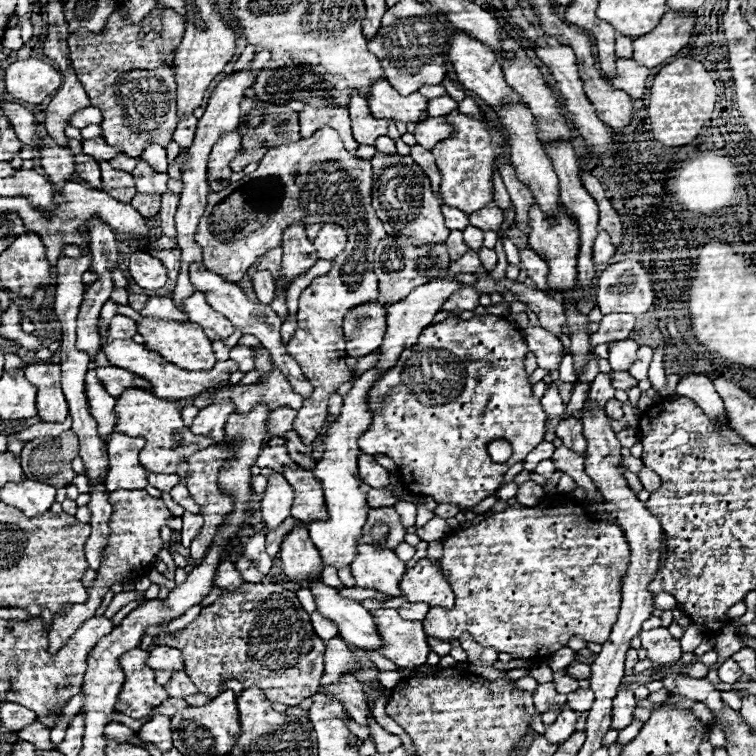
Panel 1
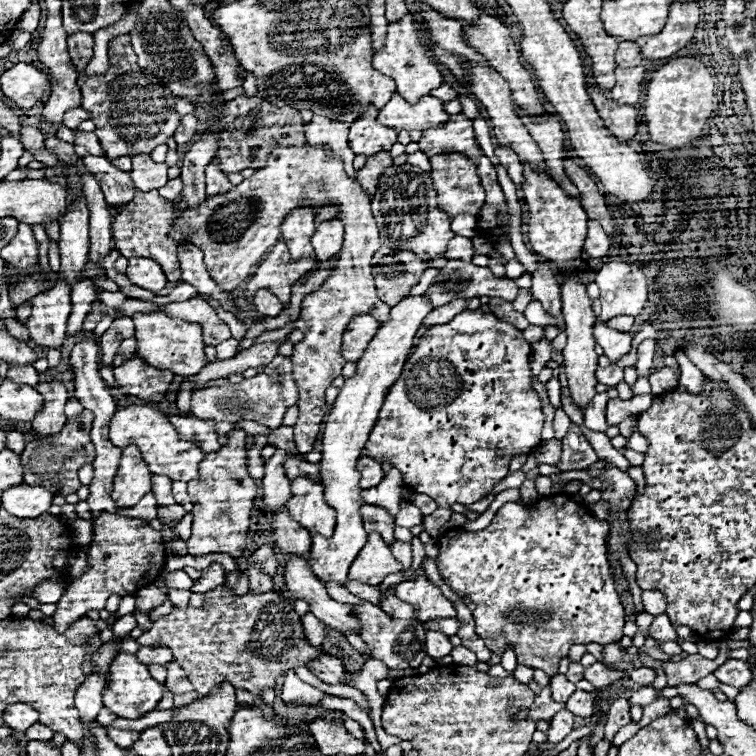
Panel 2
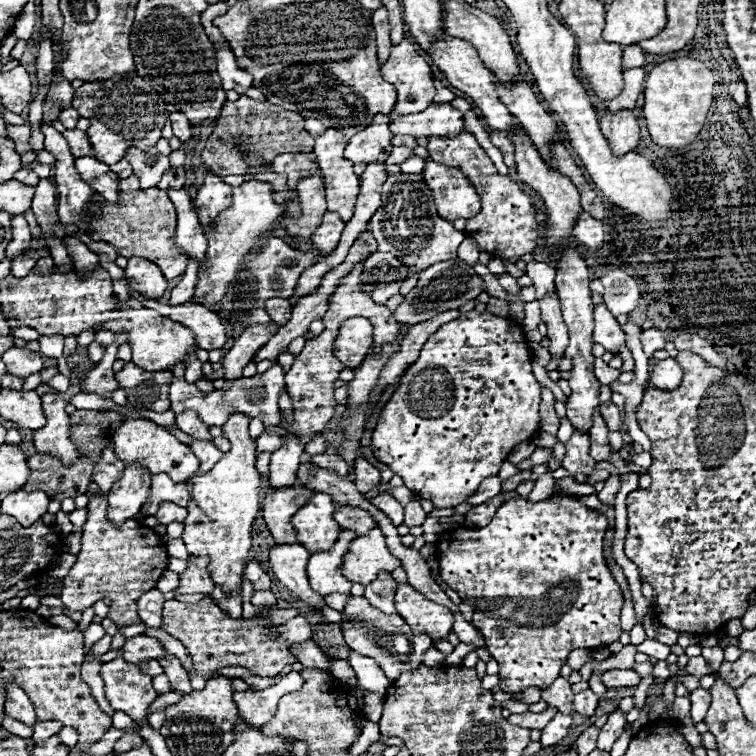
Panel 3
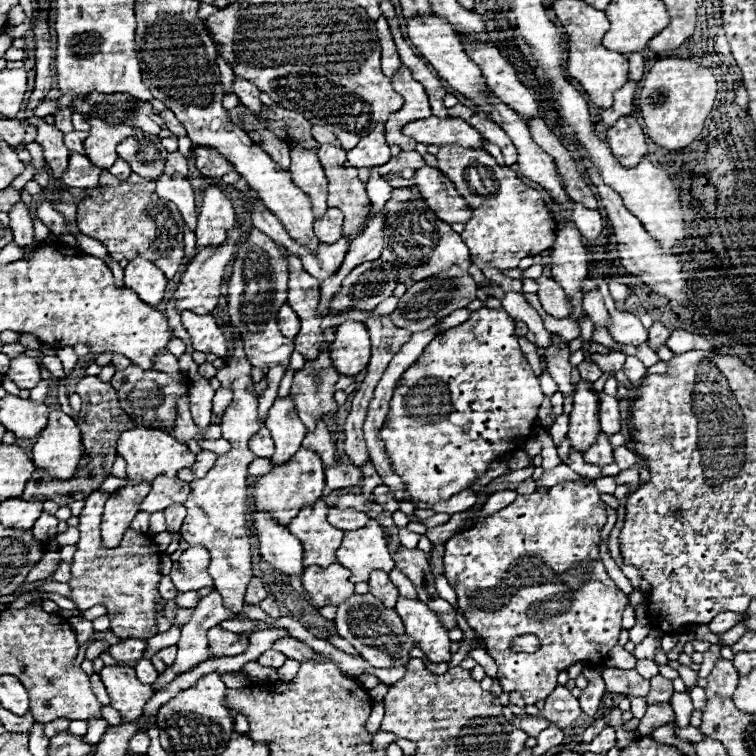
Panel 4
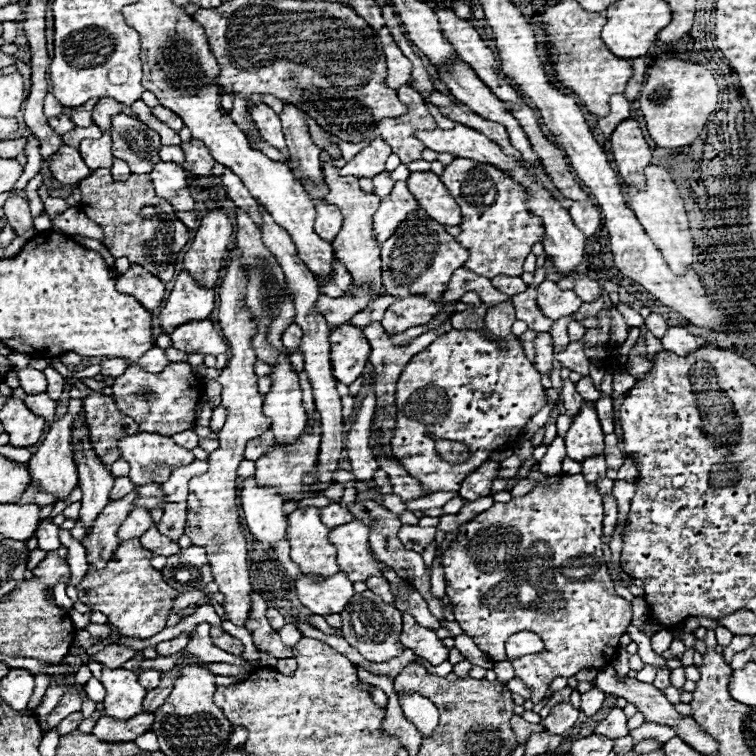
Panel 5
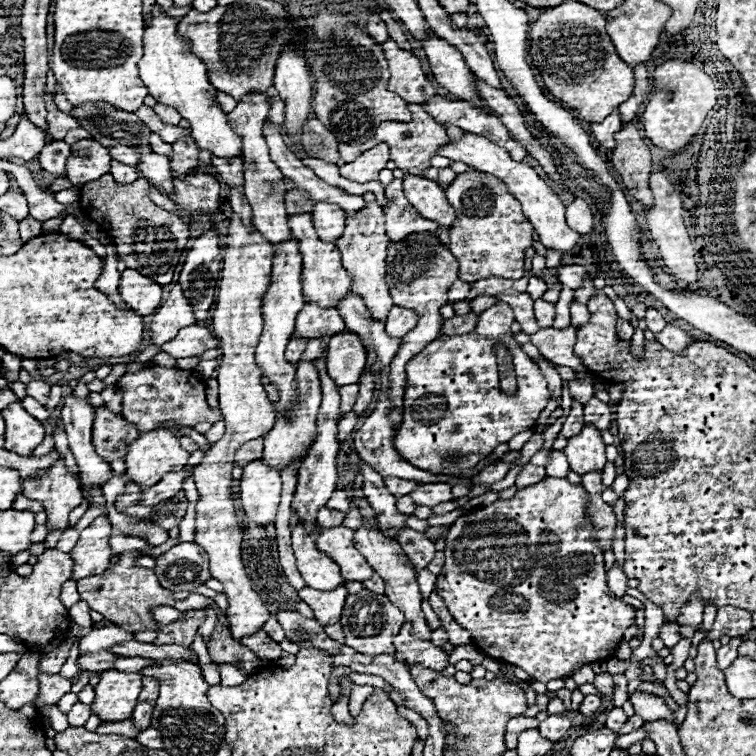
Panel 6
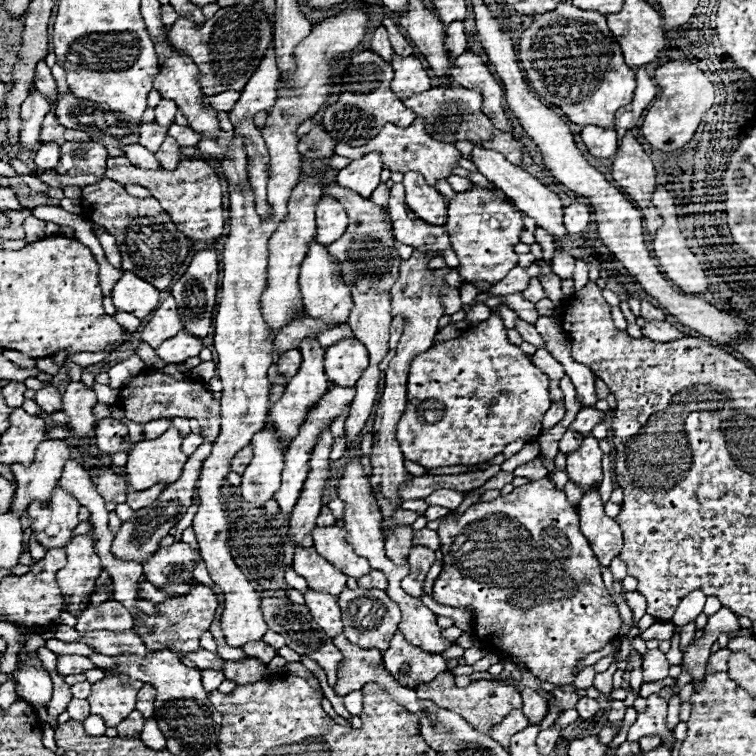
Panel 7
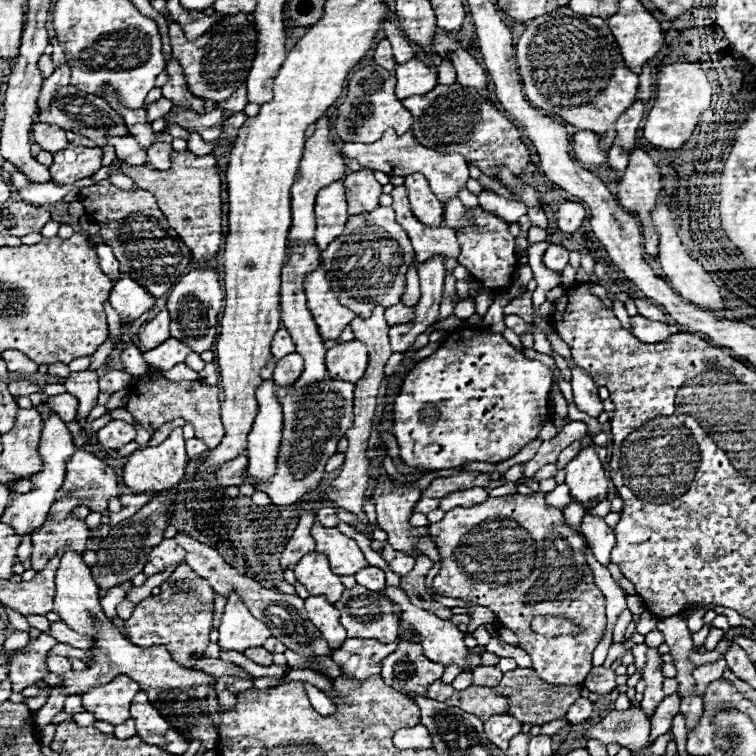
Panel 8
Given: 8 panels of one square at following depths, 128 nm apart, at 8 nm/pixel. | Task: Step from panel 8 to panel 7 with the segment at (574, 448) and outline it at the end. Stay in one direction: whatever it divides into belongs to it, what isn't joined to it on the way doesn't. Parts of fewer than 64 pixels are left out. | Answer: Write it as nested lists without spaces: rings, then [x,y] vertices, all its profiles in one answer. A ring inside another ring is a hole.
[[[568,428],[566,434],[562,436],[562,440],[558,442],[558,446],[560,446],[560,450],[562,450],[564,454],[574,452],[574,448],[578,448],[580,444],[582,444],[582,434],[580,434],[580,432],[574,432],[572,428]]]

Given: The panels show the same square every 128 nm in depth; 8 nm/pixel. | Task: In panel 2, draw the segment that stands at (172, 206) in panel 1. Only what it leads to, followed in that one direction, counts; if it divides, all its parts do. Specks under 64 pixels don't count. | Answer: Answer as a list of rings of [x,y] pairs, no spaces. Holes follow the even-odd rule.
[[[180,178],[168,180],[168,184],[162,186],[162,188],[158,188],[158,192],[160,192],[160,196],[164,196],[166,200],[174,202],[174,200],[180,198],[180,192],[182,192],[182,180],[180,180]]]

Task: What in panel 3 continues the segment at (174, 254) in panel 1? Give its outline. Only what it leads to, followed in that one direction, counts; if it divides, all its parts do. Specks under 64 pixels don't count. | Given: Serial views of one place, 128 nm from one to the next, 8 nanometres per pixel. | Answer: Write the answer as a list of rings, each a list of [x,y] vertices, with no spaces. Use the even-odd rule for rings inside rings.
[[[136,176],[120,180],[120,190],[122,190],[122,200],[118,204],[94,204],[88,208],[88,234],[94,240],[104,240],[112,244],[120,256],[130,258],[130,256],[142,256],[154,264],[158,264],[168,280],[184,274],[186,270],[186,256],[174,250],[174,230],[176,230],[176,212],[166,196],[166,192],[158,188],[148,188],[142,190],[138,184]],[[124,206],[132,206],[132,210],[120,210]]]

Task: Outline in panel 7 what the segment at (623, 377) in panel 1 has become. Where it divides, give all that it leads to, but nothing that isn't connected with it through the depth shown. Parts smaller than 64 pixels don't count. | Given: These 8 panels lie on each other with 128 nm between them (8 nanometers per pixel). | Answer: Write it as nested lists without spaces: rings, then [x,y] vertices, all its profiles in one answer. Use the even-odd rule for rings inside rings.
[[[518,320],[518,322],[516,322],[516,330],[520,332],[520,336],[522,336],[526,342],[534,344],[536,348],[544,348],[544,346],[546,346],[546,344],[544,344],[544,338],[536,332],[536,328],[534,328],[532,324],[528,324],[528,322],[524,322],[524,320]]]

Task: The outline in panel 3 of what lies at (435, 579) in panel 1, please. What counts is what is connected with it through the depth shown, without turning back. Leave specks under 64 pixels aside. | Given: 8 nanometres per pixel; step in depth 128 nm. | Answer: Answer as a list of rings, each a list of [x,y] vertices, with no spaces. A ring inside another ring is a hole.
[[[398,584],[396,608],[398,614],[412,626],[414,634],[424,632],[434,642],[438,638],[446,638],[452,630],[452,612],[446,606],[426,600],[426,596],[416,592],[410,584]]]

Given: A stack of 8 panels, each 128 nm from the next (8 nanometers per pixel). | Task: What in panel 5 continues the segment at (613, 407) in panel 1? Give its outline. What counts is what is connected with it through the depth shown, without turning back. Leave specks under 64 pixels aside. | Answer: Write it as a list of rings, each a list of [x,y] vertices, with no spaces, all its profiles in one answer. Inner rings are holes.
[[[602,396],[600,400],[594,402],[596,404],[596,412],[602,424],[604,434],[612,434],[614,432],[614,410],[612,410],[612,398],[610,396]]]

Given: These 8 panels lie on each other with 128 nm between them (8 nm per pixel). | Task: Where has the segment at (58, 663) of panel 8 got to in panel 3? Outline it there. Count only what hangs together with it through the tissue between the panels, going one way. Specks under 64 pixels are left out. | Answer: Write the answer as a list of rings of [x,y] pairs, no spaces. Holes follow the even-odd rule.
[[[132,636],[122,646],[122,658],[134,664],[148,662],[148,660],[160,660],[162,656],[164,656],[164,646],[156,638]]]

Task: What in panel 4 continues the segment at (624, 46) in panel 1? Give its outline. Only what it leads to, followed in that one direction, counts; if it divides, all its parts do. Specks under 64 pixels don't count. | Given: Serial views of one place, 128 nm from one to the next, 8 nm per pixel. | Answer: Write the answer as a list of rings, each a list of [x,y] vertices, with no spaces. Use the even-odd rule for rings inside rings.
[[[634,52],[634,54],[628,54],[628,62],[630,62],[630,80],[640,80],[642,74],[644,74],[644,58],[640,52]]]

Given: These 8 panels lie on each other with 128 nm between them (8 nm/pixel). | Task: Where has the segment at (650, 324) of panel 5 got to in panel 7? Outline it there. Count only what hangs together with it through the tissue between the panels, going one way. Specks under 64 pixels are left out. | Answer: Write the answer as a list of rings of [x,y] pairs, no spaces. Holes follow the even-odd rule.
[[[642,302],[642,314],[640,314],[646,322],[650,322],[650,320],[666,320],[666,314],[660,310],[660,308],[656,308],[656,306],[652,306],[650,302]]]

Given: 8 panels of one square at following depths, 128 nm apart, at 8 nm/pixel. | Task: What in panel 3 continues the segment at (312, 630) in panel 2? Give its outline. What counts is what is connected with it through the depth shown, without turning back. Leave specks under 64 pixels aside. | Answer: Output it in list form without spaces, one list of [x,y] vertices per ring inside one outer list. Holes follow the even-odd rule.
[[[296,616],[296,618],[288,620],[284,626],[280,626],[280,636],[282,636],[282,640],[286,640],[290,644],[298,644],[298,642],[312,640],[312,630],[304,616]]]

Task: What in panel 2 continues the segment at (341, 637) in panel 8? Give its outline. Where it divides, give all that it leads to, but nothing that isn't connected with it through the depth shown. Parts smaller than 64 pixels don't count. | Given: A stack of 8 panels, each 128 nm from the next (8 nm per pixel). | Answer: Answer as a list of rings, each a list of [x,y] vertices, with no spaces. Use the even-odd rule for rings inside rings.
[[[408,296],[390,310],[390,320],[380,326],[374,340],[368,344],[364,356],[358,360],[356,376],[346,380],[346,384],[340,388],[340,394],[336,402],[332,404],[332,410],[326,418],[324,434],[322,434],[322,460],[320,460],[320,476],[324,484],[324,498],[326,502],[336,510],[336,530],[332,538],[324,536],[312,536],[312,572],[322,580],[336,580],[342,586],[348,582],[346,572],[350,570],[350,564],[354,562],[354,556],[362,550],[362,544],[366,544],[366,532],[362,528],[362,516],[360,506],[364,504],[360,498],[362,488],[358,488],[358,470],[356,462],[360,458],[360,452],[368,440],[368,434],[378,420],[378,412],[384,404],[384,396],[388,388],[396,382],[396,378],[402,372],[402,366],[406,362],[406,356],[414,344],[414,336],[418,328],[422,326],[424,318],[432,312],[430,300],[426,296]]]

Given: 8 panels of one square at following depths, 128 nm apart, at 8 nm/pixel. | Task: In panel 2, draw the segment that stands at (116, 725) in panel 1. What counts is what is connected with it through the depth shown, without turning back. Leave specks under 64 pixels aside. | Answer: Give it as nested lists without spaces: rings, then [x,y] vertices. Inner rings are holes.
[[[108,728],[108,736],[110,740],[114,740],[120,748],[130,748],[130,744],[134,744],[140,736],[140,732],[134,730],[118,730],[118,728]]]

